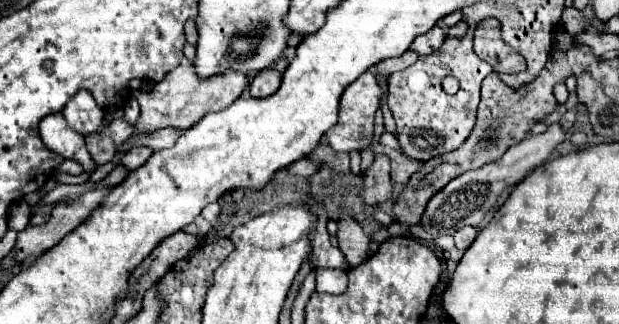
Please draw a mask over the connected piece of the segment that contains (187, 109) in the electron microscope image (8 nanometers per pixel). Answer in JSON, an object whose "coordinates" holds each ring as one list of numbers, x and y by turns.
{"coordinates":[[182,61,176,69,172,69,162,81,158,81,154,85,150,95,134,91,134,97,138,97,138,103,142,107,140,117,134,127,138,133,152,133,152,131,158,131,164,127,186,131,192,125,196,125,206,113,226,109,236,97,242,95,246,83,248,83,248,75,238,73,238,71,232,71,232,73,228,71,224,75,216,75,212,79,200,79,192,67,192,63]]}

